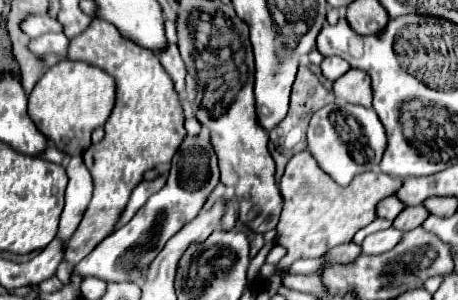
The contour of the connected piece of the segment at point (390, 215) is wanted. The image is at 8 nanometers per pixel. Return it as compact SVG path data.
M388 196L378 204L378 218L386 218L386 220L394 220L406 206L400 202L400 198L396 196Z

